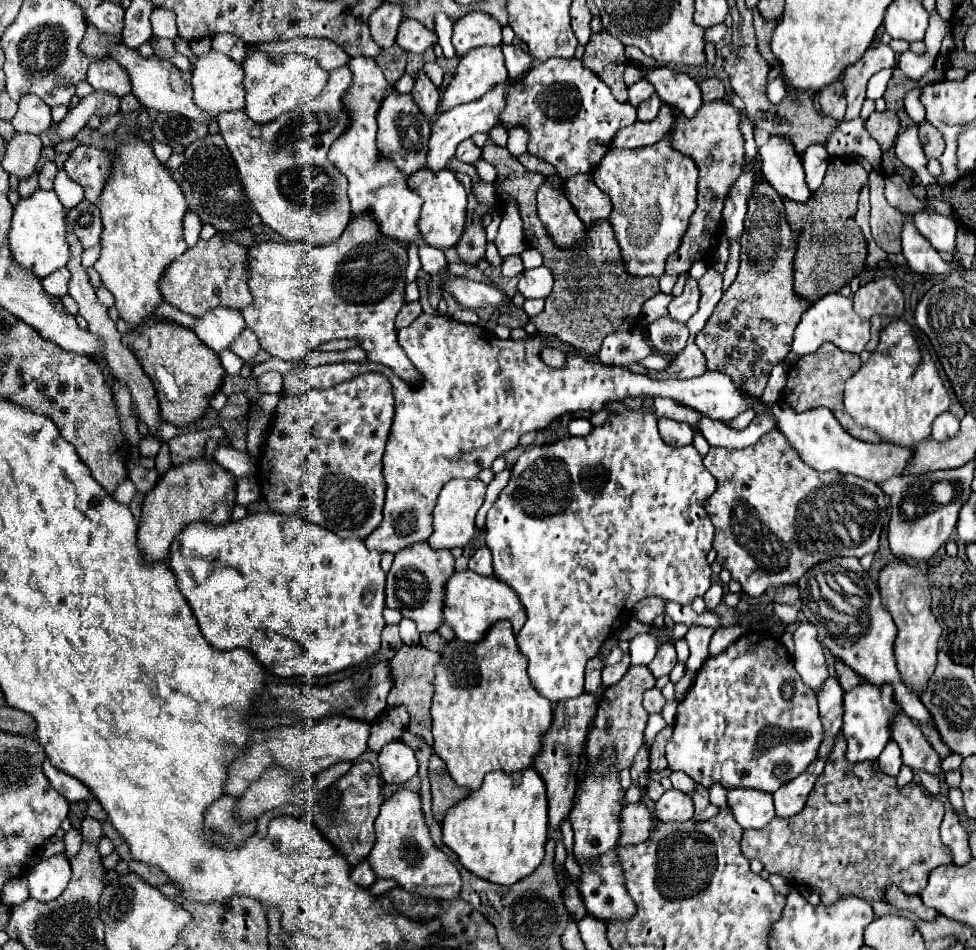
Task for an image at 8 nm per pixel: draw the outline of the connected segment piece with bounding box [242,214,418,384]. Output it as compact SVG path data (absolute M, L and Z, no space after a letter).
M354 216L346 232L338 242L330 246L310 248L304 242L264 242L248 250L250 278L248 286L254 296L254 304L242 310L246 326L258 332L260 346L270 356L282 360L302 360L312 348L336 340L336 338L358 338L360 346L368 352L370 362L390 366L402 380L414 384L418 370L408 356L398 348L396 342L396 314L404 306L404 276L408 266L406 248L382 236L372 216Z

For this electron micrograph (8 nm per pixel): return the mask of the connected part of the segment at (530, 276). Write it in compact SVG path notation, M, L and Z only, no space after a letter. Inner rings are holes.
M538 266L534 270L524 270L522 276L518 276L516 290L524 298L546 298L552 292L554 276L546 266Z

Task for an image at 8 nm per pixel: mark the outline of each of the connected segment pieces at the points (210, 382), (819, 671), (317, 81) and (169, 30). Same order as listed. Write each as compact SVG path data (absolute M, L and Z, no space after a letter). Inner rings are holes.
M152 316L148 322L144 322L138 328L138 338L136 338L136 332L130 332L122 338L122 342L134 350L144 372L154 382L154 388L158 386L154 368L162 366L162 388L156 388L156 398L162 402L160 418L164 422L170 422L170 424L182 428L206 414L206 408L210 406L212 396L222 386L224 368L220 364L218 354L212 352L210 348L206 348L206 344L202 344L202 340L198 340L194 330L180 326L178 322L172 322L172 320ZM164 370L172 378L164 378Z
M800 622L794 630L794 666L802 680L814 690L820 692L824 680L828 680L828 666L820 642L816 640L816 628L810 622Z
M250 52L242 64L244 70L244 88L246 88L246 114L258 122L266 124L278 118L280 114L296 108L302 100L314 100L326 86L328 72L318 66L316 60L304 54L286 54L286 56L266 56L264 52Z
M156 8L152 12L152 30L154 30L154 36L156 38L162 38L164 36L164 38L174 40L178 36L174 12L170 12L168 8Z

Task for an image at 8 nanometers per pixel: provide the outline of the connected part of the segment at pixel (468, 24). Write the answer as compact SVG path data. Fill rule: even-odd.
M470 12L454 24L452 44L458 56L476 46L498 46L502 44L502 26L486 12Z

